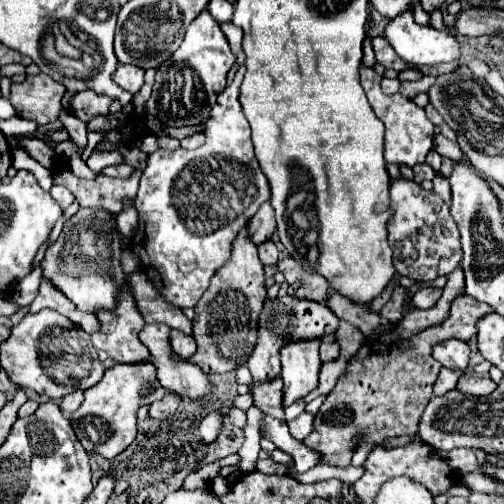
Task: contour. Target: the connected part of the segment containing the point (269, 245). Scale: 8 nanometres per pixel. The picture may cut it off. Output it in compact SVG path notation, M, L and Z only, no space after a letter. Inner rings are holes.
M266 240L258 246L258 252L260 252L260 262L264 266L274 266L276 260L278 260L278 248L272 240Z

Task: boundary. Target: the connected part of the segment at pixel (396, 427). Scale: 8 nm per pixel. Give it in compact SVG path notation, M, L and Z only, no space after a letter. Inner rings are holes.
M462 294L450 304L450 314L444 322L426 328L408 340L410 348L402 348L398 344L388 346L380 342L364 344L348 362L348 368L338 378L334 390L318 410L314 428L304 438L304 444L314 448L316 452L322 452L322 462L332 466L348 466L352 458L350 438L358 432L364 434L366 442L380 442L402 434L416 434L418 420L432 396L432 386L438 376L436 372L432 372L432 346L450 338L468 342L476 334L476 320L488 312L492 312L488 304Z

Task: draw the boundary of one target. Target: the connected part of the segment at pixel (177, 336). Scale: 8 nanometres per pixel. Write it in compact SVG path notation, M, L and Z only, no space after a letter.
M170 330L170 338L168 340L170 340L170 348L182 358L190 358L198 348L198 344L196 344L192 334L188 336L188 334L178 332L178 330Z

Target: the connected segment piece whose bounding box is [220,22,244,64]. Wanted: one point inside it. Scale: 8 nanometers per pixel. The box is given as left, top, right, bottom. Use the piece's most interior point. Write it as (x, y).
(233, 33)

